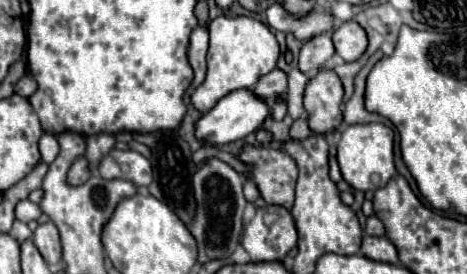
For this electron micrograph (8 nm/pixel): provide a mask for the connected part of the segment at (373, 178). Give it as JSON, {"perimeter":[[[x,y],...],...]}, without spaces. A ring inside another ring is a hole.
{"perimeter":[[[355,123],[347,125],[347,129],[341,135],[339,147],[337,147],[337,161],[343,173],[343,179],[359,191],[375,191],[379,187],[385,187],[391,175],[395,173],[393,163],[393,129],[383,123]]]}

